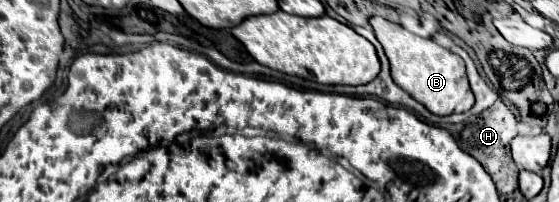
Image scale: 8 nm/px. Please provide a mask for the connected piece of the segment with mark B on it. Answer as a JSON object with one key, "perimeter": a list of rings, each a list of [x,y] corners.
{"perimeter":[[[371,17],[369,23],[391,63],[393,81],[401,89],[407,89],[407,93],[411,93],[411,97],[415,97],[415,101],[423,103],[435,115],[463,113],[473,107],[475,97],[471,93],[467,75],[465,75],[465,63],[459,55],[443,49],[441,45],[437,45],[431,39],[413,35],[407,29],[403,29],[401,25],[391,23],[383,17]]]}

